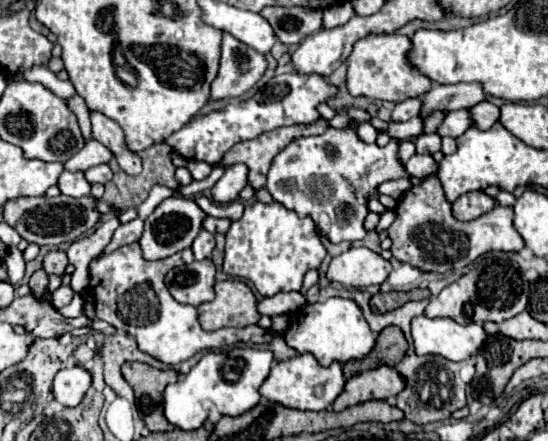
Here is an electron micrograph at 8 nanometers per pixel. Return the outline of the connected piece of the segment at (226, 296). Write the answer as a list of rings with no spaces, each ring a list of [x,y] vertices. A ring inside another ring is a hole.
[[[240,280],[216,282],[216,298],[198,306],[198,318],[204,330],[218,330],[224,326],[244,328],[258,324],[256,296]]]

